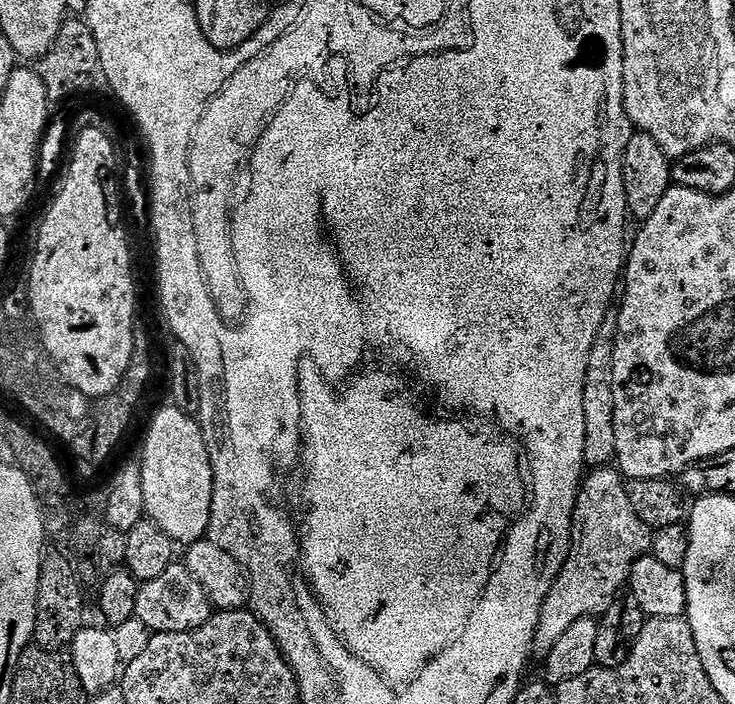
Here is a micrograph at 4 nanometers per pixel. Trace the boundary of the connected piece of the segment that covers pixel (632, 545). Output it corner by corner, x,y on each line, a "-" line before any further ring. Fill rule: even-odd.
612,466
592,468
585,475
580,485
580,493
576,499
576,509
572,519
572,534
572,552
569,554
568,561
564,563
564,569
560,571
560,577
554,582
550,594
542,606
542,614
540,615
536,638
532,647
533,653
537,657
540,656
540,658
549,656
557,642
564,636
569,635
575,629
572,627
579,620
584,620
587,616
600,618
610,610
610,606
617,597
625,591
634,562
638,562
643,556
649,555
653,538
653,533
644,525
642,518
638,518
638,514
630,502
625,477

